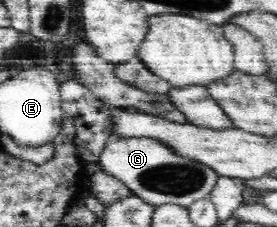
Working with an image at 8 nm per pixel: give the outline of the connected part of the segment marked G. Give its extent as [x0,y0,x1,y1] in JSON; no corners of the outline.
[99,135,219,208]

